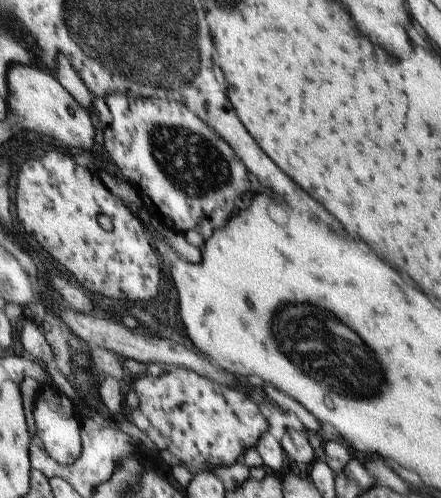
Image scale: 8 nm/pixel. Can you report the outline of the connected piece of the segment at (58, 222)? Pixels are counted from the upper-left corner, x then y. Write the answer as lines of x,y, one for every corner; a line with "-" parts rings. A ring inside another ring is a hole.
47,153
39,161
29,161
23,167
21,183
19,183
19,201
17,207
21,211
23,223
37,237
37,241
57,259
61,261
67,271
81,281
89,291
115,297
115,299
129,299
133,303
145,303
153,299
163,281
163,259
161,253
153,247
151,237
147,233
147,226
139,219
135,209
127,203
117,199
111,188
103,181
99,171
91,171
79,165
73,157
65,153
-
101,217
111,217
115,221
115,229
105,229

